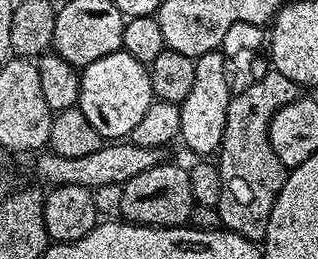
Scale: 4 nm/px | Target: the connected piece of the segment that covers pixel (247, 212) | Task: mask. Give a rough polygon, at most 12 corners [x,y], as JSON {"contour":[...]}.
{"contour":[[270,70],[227,105],[221,227],[264,240],[287,169],[269,140],[299,84]]}

